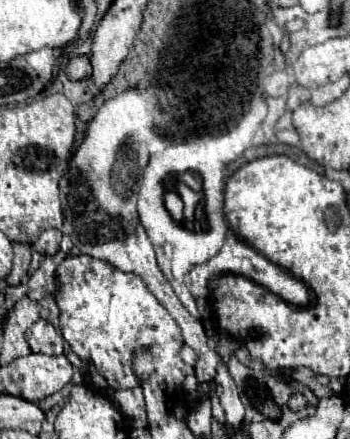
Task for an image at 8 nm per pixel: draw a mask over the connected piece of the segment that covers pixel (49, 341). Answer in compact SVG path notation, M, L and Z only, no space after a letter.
M39 320L33 324L33 328L29 328L27 344L33 352L41 352L41 354L63 352L63 336L47 320Z

